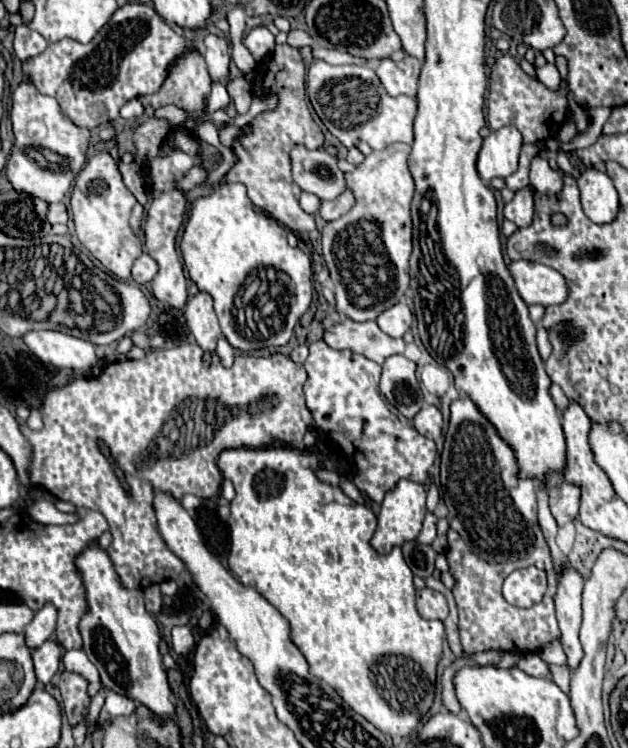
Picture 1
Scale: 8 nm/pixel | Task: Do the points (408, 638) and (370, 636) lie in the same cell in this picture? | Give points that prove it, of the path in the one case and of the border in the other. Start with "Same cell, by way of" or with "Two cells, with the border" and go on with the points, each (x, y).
Same cell, by way of (392, 649)

